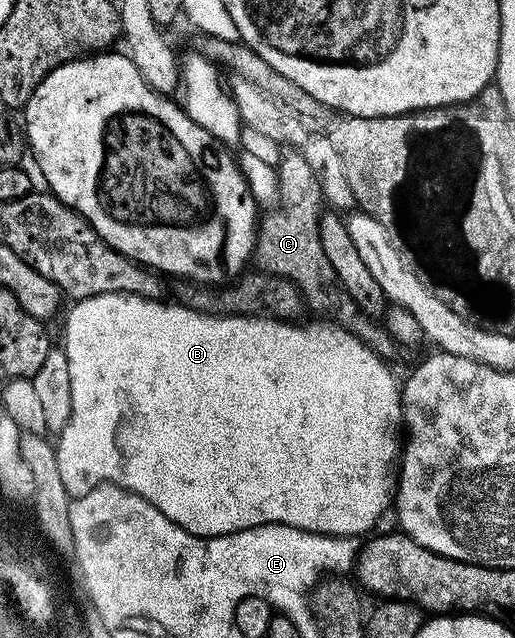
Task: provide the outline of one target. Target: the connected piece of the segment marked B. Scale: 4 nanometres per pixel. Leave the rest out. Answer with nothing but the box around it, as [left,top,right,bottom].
[58,293,403,539]

